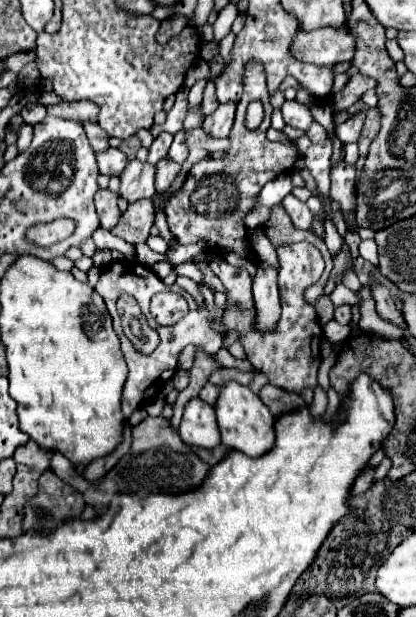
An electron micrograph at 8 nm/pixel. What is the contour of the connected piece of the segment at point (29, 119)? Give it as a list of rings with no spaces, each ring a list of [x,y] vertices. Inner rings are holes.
[[[28,103],[20,112],[21,117],[23,118],[25,123],[28,123],[32,126],[36,125],[44,119],[47,115],[47,109],[45,106],[36,103],[31,104]]]

